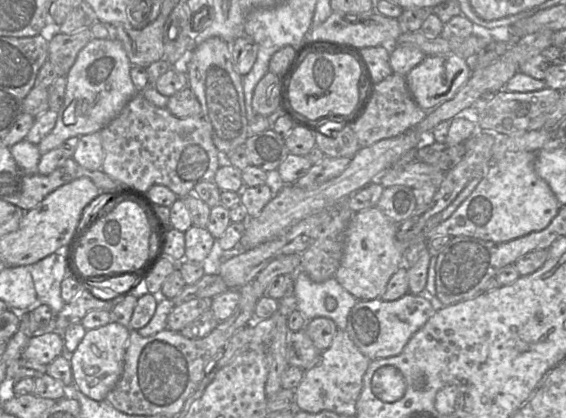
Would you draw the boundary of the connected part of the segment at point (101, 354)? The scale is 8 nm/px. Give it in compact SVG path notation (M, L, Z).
M116 322L86 331L76 350L69 355L73 383L85 396L102 401L114 389L123 373L129 335L130 328Z

